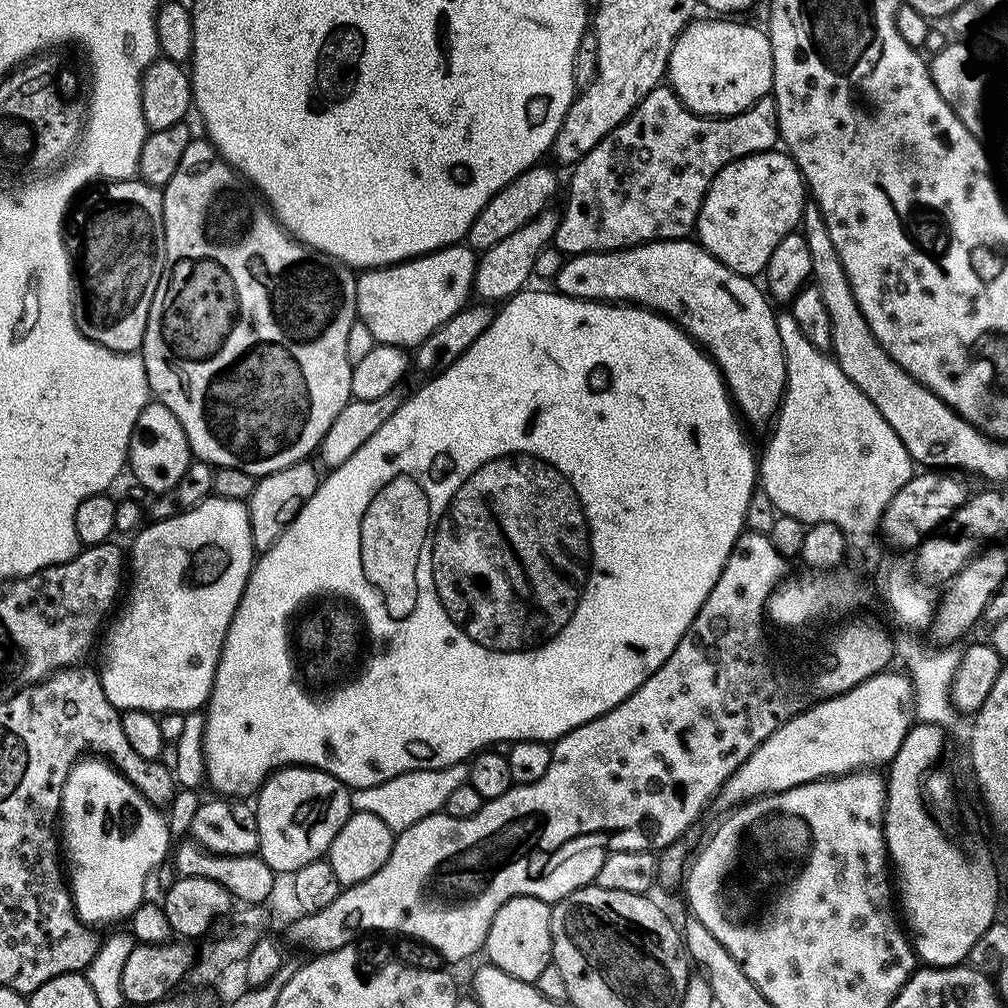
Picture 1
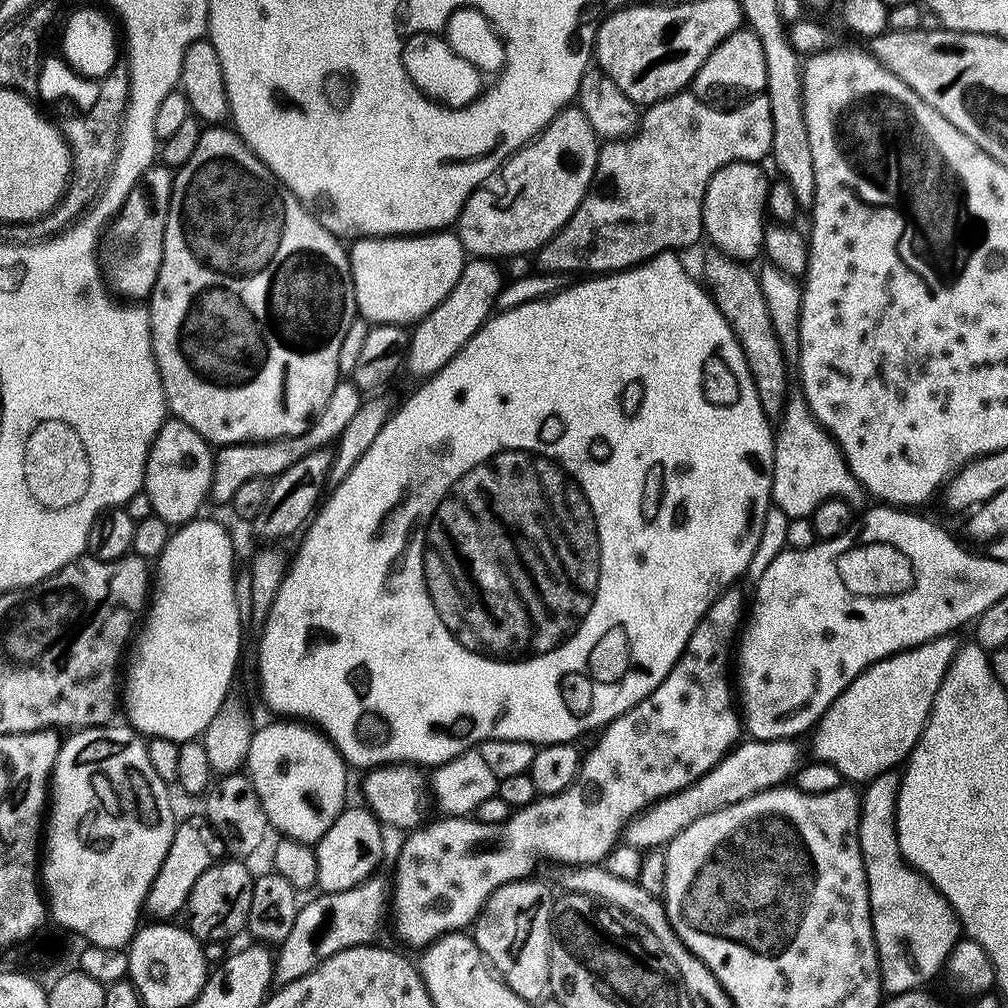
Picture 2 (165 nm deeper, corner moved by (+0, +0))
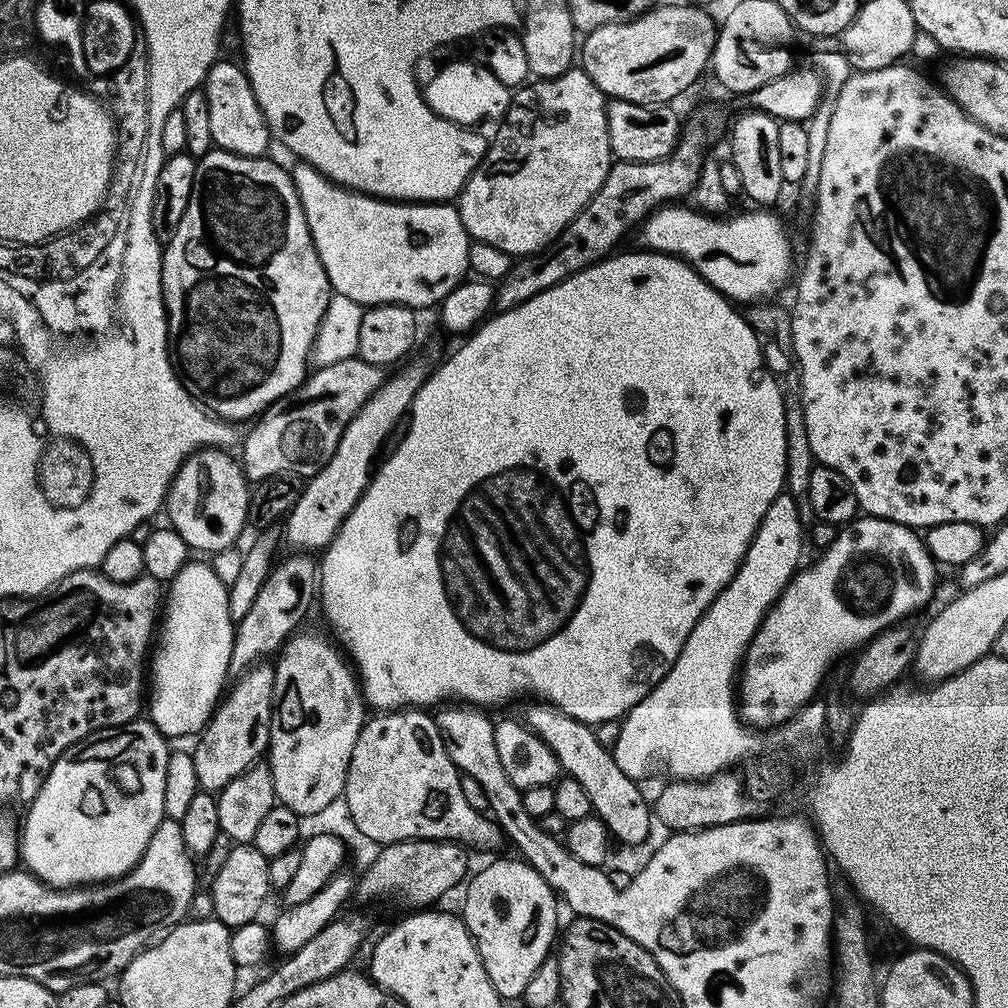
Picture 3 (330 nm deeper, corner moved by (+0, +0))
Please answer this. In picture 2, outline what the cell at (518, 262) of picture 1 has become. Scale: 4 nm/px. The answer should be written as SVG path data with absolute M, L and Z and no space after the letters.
M488 258L469 259L458 282L454 282L454 290L450 290L450 294L442 298L442 302L438 302L438 306L434 306L434 310L430 310L430 314L423 316L411 329L406 357L407 371L412 371L419 378L427 378L442 370L493 315L496 299L506 280L500 277L499 270L492 264L495 263Z

